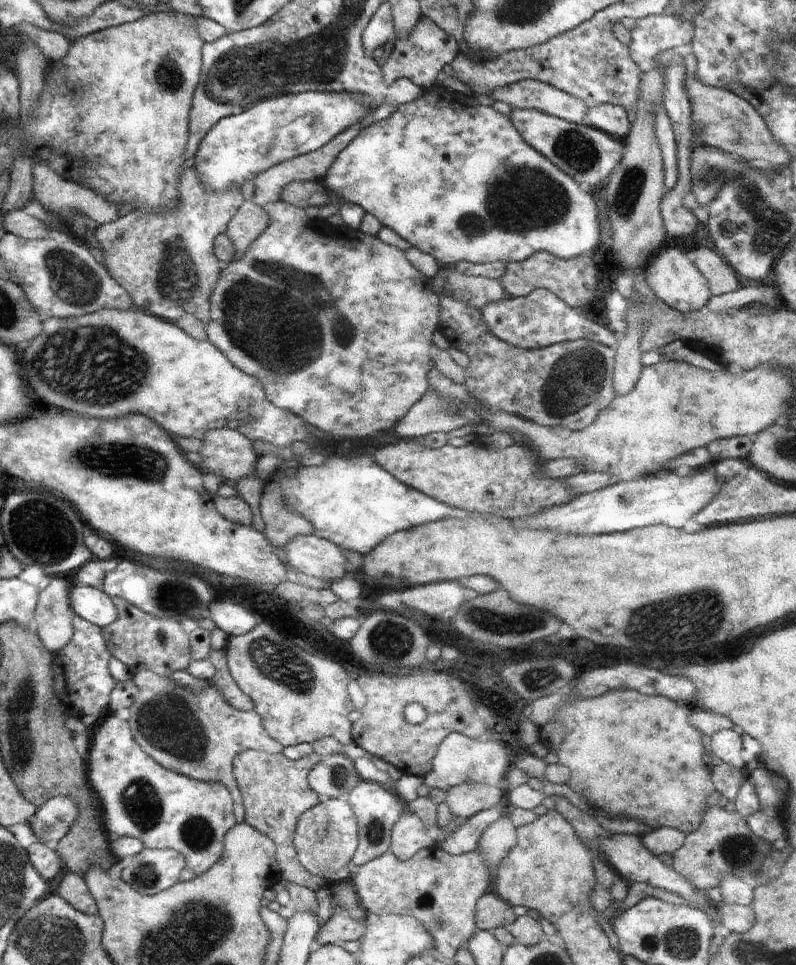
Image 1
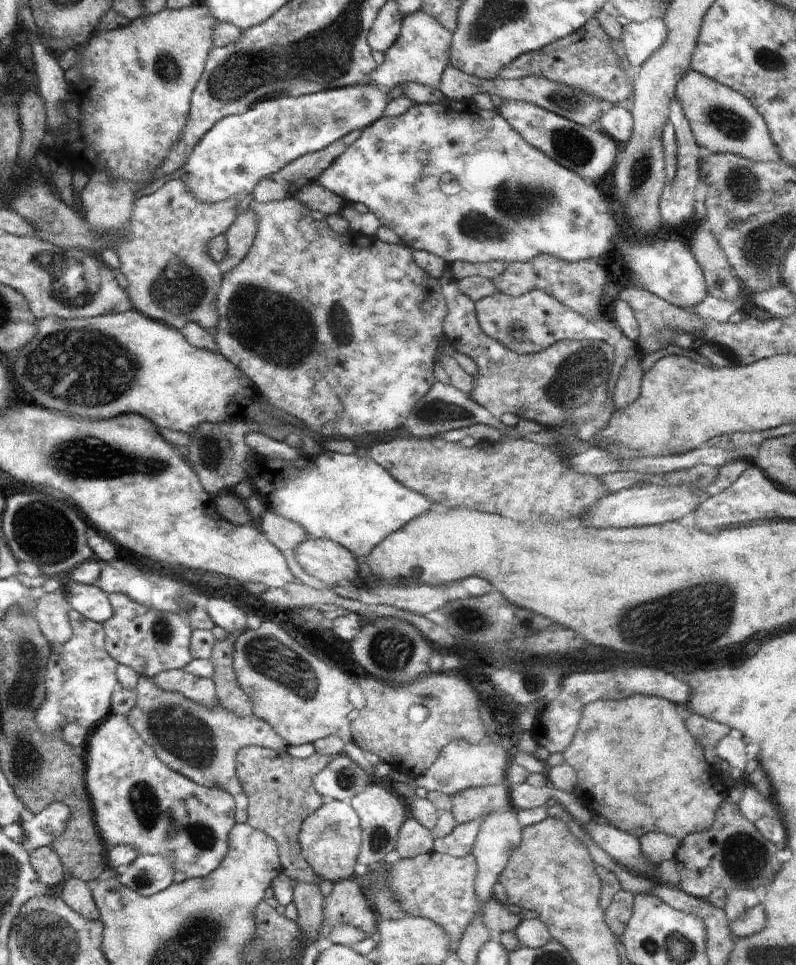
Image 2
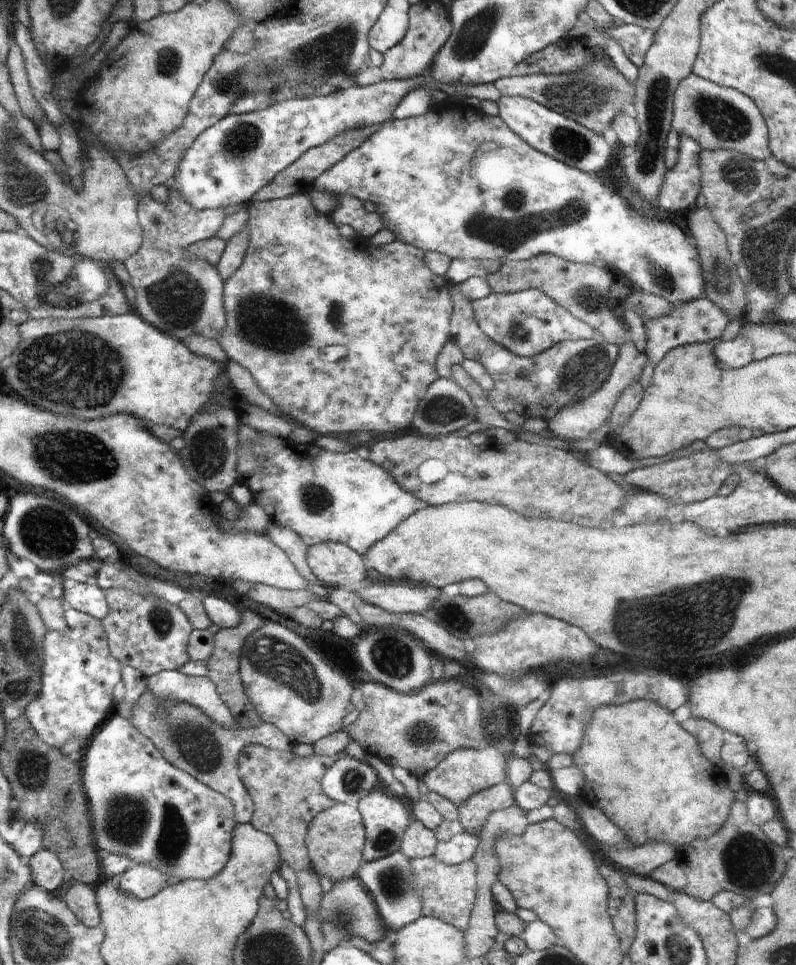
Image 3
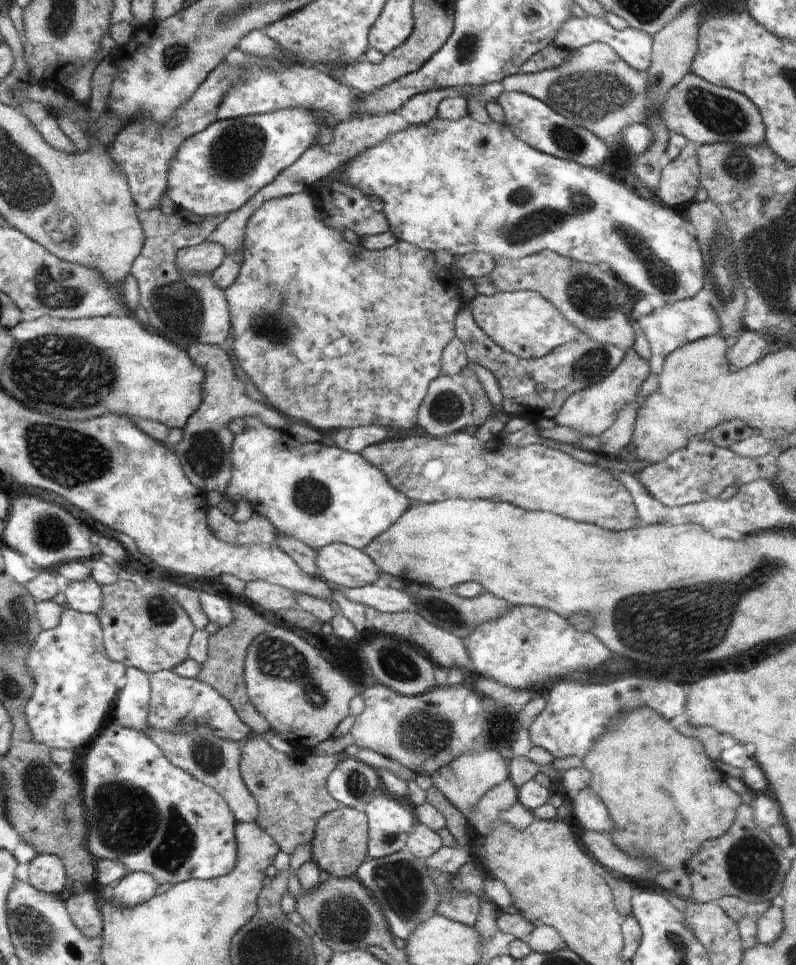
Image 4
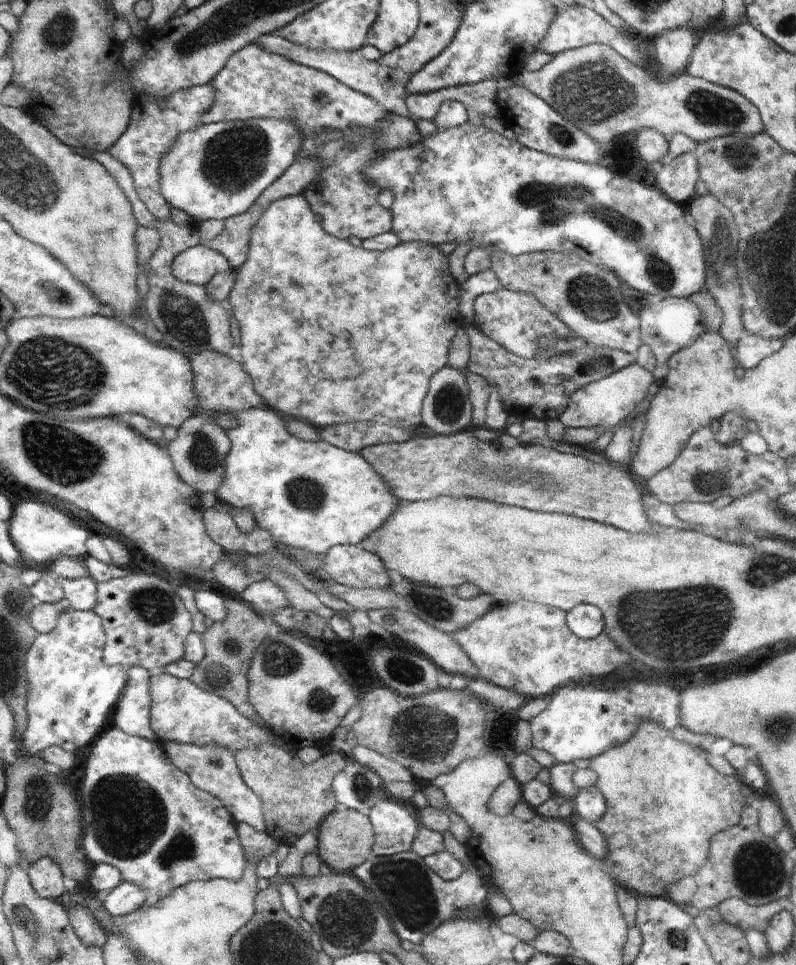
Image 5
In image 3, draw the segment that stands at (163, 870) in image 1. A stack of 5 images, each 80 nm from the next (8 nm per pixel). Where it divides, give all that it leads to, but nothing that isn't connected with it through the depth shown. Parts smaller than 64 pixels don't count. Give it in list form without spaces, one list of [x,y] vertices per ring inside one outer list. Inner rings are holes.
[[[133,863],[117,881],[118,888],[135,899],[154,897],[167,886],[167,876],[146,863]]]

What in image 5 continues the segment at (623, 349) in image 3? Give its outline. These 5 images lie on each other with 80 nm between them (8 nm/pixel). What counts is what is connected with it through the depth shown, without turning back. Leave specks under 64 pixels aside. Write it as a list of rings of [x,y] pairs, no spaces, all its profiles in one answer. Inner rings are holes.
[[[638,363],[631,364],[626,369],[619,370],[590,385],[576,389],[570,398],[570,404],[564,409],[559,419],[566,427],[602,427],[605,430],[614,430],[628,420],[628,416],[644,400],[648,386],[654,382],[656,380],[653,373],[648,372]]]

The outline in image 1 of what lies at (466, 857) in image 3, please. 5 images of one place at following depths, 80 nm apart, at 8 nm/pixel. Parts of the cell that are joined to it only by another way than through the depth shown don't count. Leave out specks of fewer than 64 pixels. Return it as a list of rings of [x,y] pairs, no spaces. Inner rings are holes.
[[[493,806],[490,810],[480,811],[474,817],[458,825],[445,839],[436,841],[434,846],[451,855],[461,855],[475,850],[480,835],[488,826],[498,820],[503,812],[500,807]]]

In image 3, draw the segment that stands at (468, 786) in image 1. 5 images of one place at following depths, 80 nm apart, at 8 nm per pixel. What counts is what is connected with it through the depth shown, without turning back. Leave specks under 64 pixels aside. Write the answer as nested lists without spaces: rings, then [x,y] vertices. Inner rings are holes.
[[[507,782],[481,790],[471,796],[466,804],[458,807],[459,822],[464,826],[466,833],[478,837],[483,826],[486,825],[487,818],[497,810],[510,809],[514,804],[514,797],[512,788]]]

